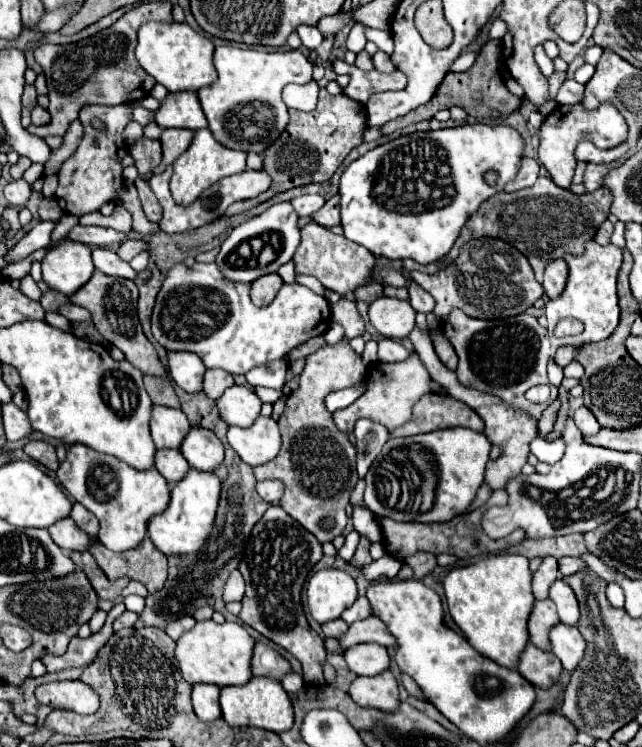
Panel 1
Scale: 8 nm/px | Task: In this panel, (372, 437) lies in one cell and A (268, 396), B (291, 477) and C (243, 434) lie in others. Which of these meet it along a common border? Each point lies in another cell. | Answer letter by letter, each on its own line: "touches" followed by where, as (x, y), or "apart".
A: apart
B: touches (356, 462)
C: apart

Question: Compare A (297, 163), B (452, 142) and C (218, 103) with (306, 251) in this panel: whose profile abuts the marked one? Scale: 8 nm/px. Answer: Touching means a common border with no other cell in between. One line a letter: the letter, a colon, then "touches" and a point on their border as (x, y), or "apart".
A: apart
B: touches (359, 244)
C: apart

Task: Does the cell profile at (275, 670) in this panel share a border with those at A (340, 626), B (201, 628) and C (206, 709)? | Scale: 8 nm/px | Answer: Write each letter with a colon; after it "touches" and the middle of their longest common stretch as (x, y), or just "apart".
A: apart
B: touches (251, 659)
C: apart

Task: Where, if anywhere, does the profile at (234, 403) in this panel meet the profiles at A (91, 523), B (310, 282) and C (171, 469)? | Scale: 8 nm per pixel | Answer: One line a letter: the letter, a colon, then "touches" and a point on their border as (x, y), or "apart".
A: apart
B: apart
C: apart

